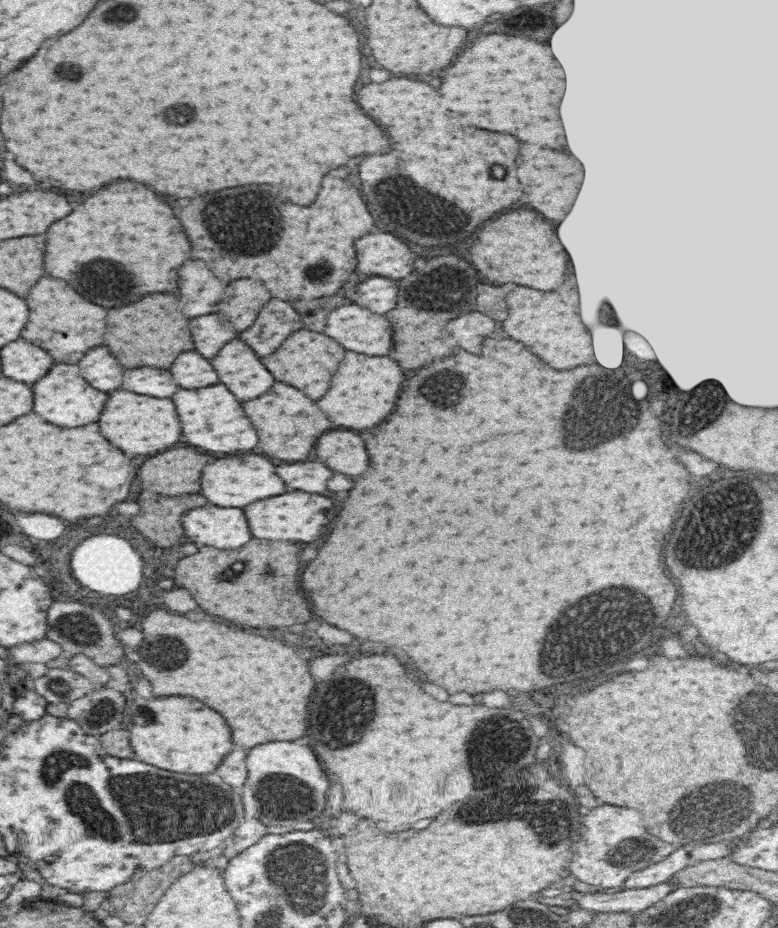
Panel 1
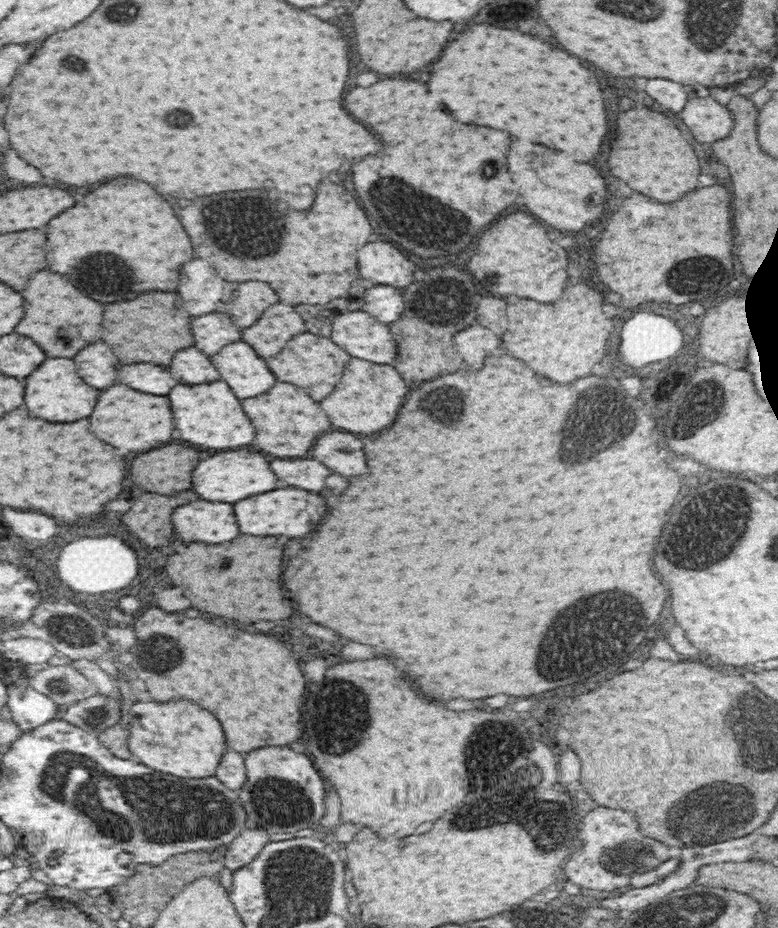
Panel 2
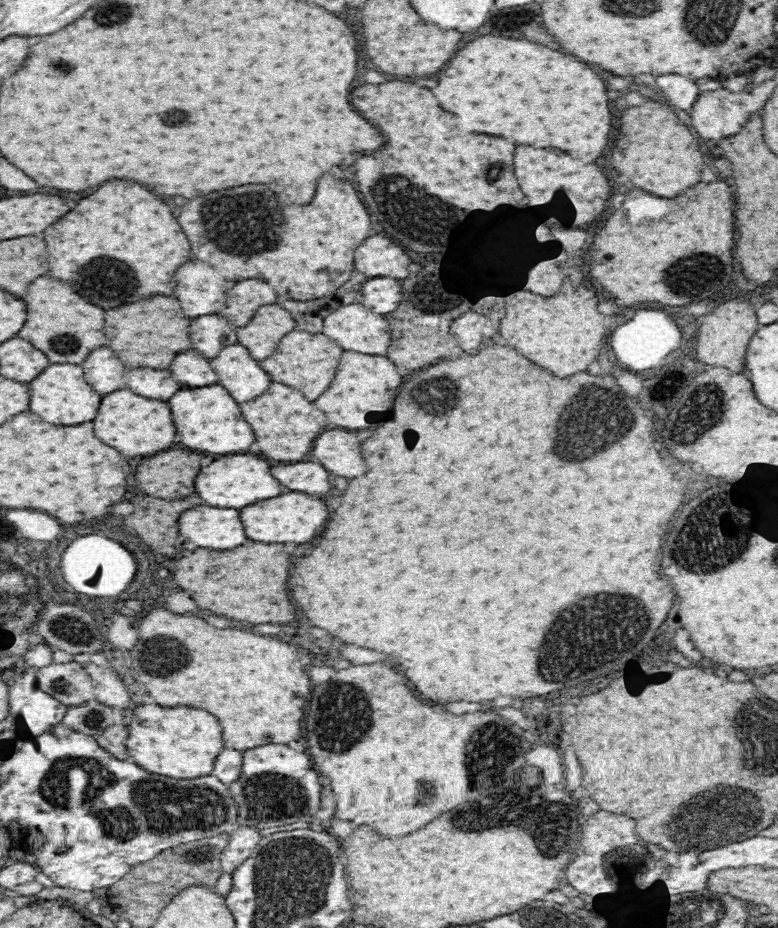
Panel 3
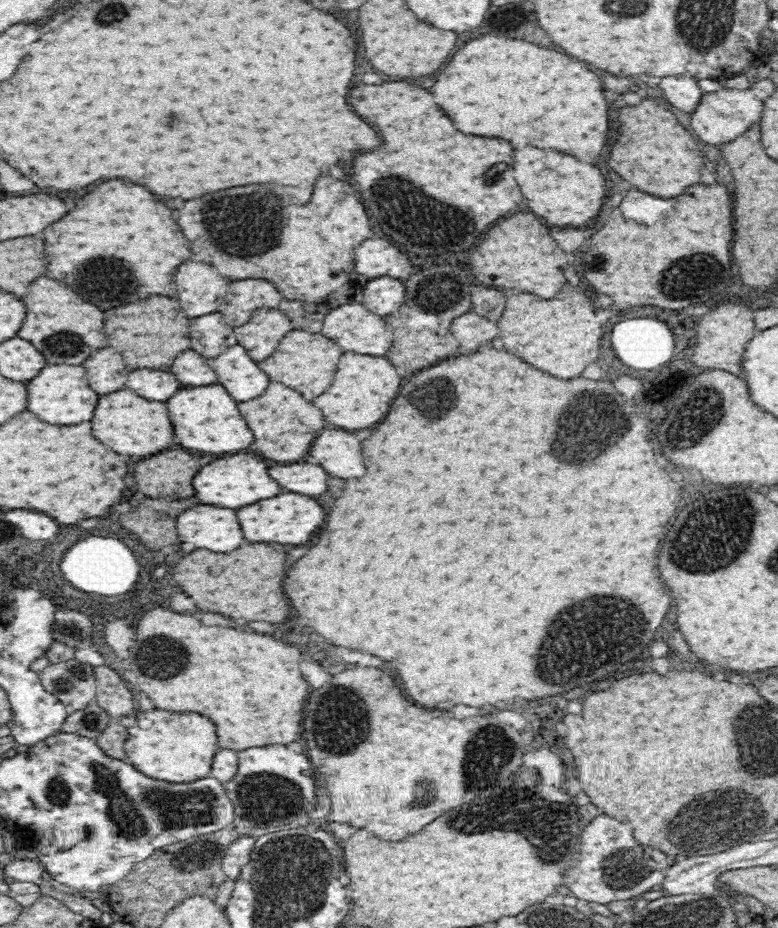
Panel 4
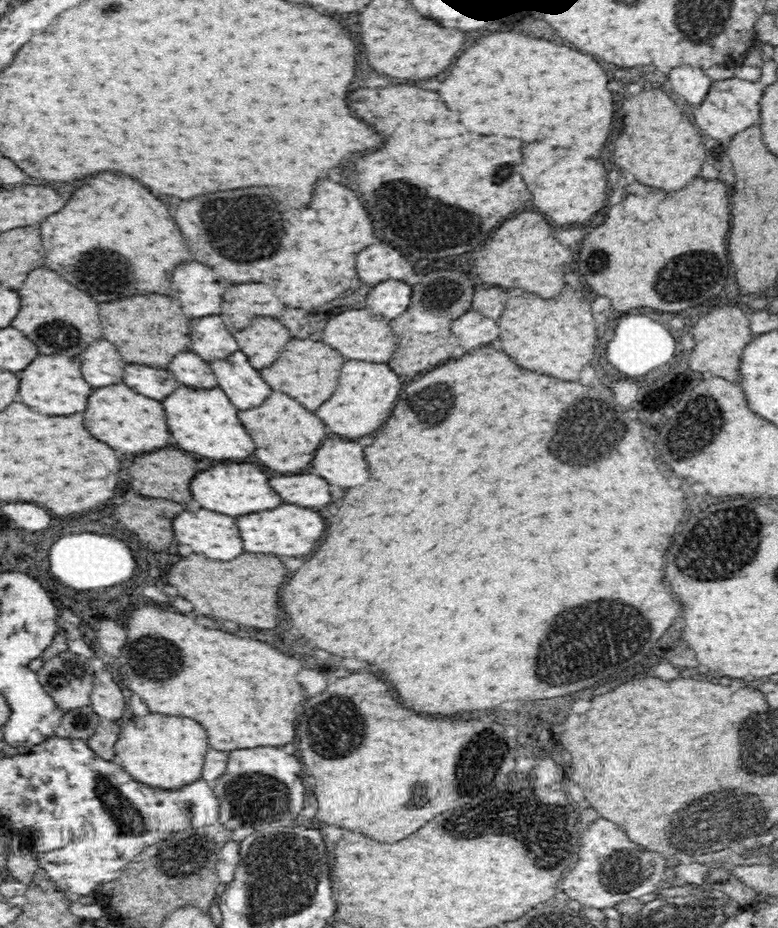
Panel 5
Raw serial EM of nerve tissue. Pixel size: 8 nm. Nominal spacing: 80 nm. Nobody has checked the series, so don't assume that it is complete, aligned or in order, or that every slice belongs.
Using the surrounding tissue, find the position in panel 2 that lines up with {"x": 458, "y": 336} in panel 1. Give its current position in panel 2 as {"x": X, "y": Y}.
{"x": 462, "y": 350}

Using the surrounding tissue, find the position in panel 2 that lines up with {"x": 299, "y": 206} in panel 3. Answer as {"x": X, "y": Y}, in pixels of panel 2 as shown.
{"x": 298, "y": 212}

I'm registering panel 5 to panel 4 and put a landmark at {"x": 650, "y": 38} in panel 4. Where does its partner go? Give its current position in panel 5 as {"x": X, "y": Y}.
{"x": 655, "y": 28}

